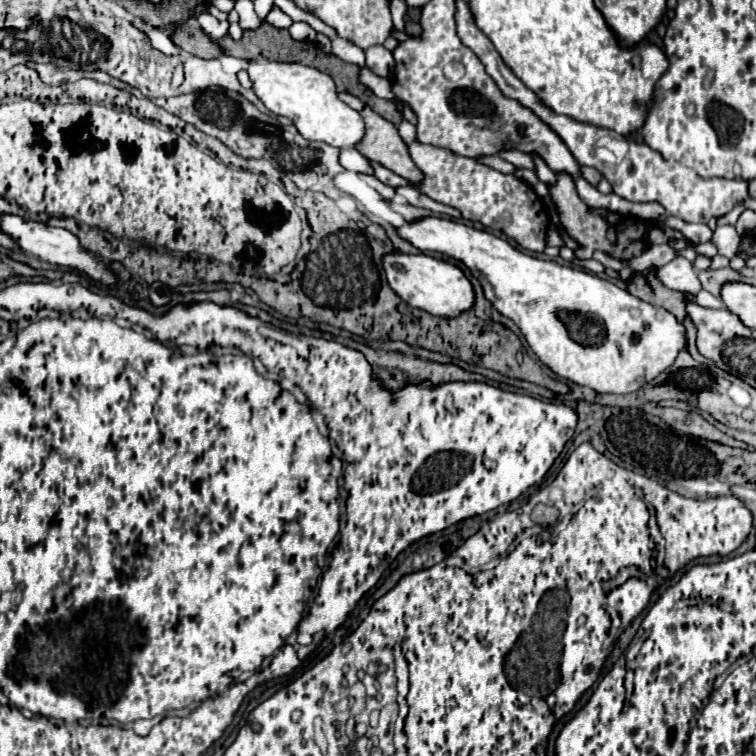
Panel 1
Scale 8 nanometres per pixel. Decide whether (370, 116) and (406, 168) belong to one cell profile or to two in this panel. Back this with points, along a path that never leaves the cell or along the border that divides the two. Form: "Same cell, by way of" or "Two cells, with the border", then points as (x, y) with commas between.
Same cell, by way of (393, 157)

